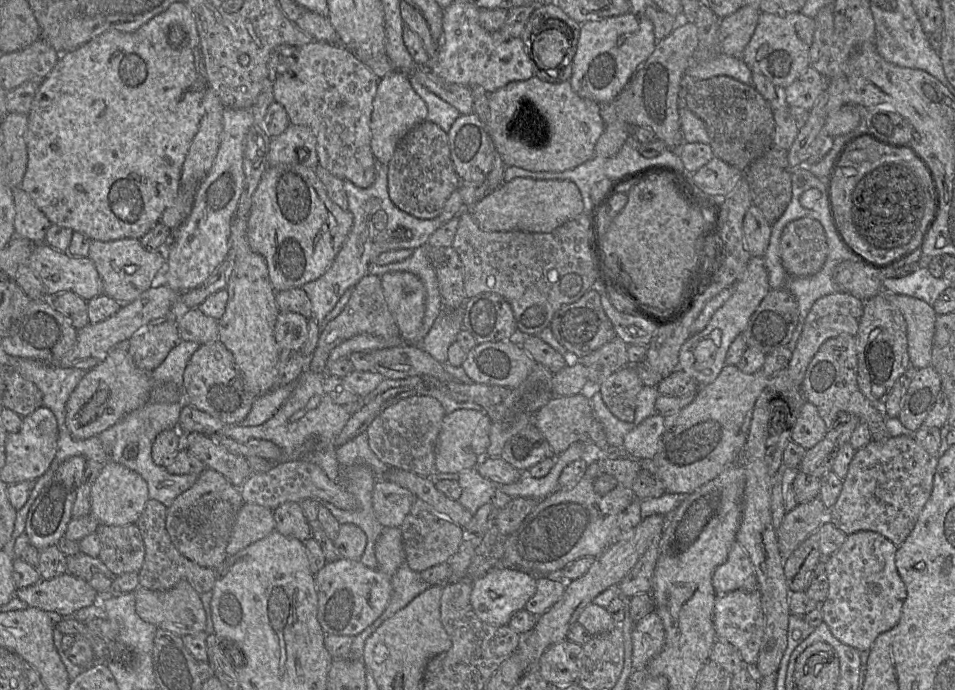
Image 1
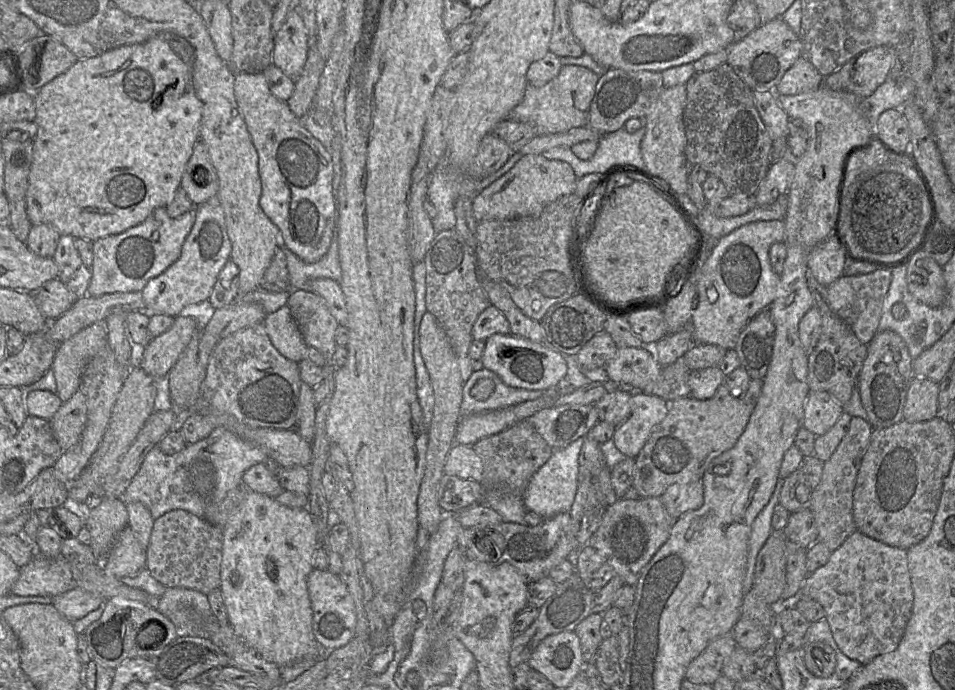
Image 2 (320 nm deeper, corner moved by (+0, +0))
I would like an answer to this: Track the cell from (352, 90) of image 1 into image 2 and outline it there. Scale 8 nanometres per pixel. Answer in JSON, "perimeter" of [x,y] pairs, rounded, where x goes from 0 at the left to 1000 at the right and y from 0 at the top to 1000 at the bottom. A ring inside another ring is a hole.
{"perimeter":[[[312,10],[305,16],[294,42],[288,49],[286,94],[310,116],[316,106],[324,75],[324,54]]]}

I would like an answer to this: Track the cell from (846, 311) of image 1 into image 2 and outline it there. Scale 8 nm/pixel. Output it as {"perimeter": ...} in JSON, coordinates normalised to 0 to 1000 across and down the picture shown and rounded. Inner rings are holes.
{"perimeter":[[[916,390],[916,393],[903,400],[882,399],[865,416],[868,448],[882,462],[906,500],[909,500],[919,481],[925,438],[933,404],[933,390]]]}

